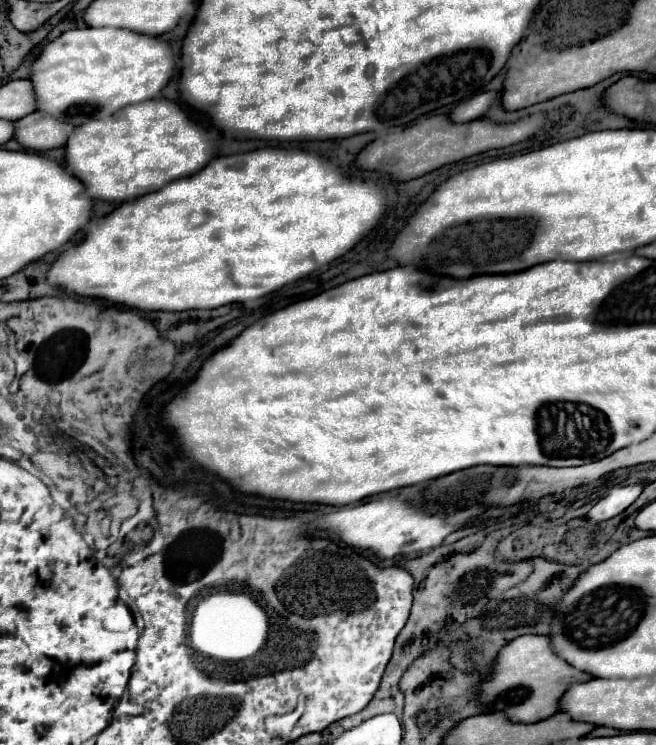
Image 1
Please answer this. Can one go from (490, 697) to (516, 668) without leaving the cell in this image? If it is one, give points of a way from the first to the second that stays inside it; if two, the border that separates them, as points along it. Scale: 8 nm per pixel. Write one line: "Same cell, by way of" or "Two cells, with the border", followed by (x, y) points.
Same cell, by way of (500, 682)

